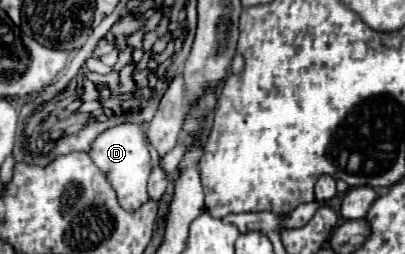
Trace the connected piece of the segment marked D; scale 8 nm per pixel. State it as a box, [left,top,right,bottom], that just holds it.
[89,123,151,211]

